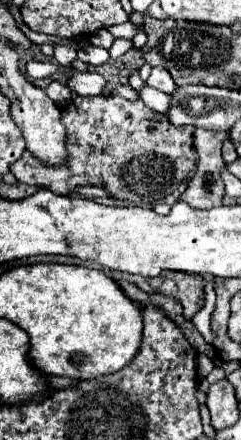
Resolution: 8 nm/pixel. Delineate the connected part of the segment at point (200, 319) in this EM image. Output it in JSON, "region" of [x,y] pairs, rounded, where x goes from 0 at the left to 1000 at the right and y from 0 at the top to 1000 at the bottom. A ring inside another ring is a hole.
{"region":[[[888,632],[871,636],[851,652],[851,686],[846,695],[834,700],[830,709],[822,709],[793,727],[817,750],[838,759],[855,780],[884,789],[884,764],[871,741],[871,727],[880,709],[892,700],[892,666],[888,666]]]}

